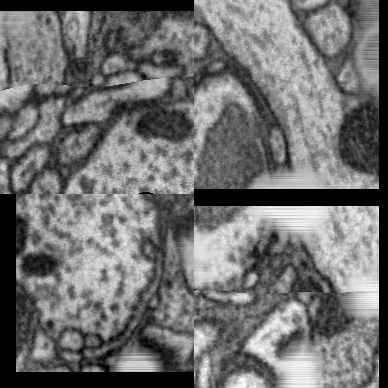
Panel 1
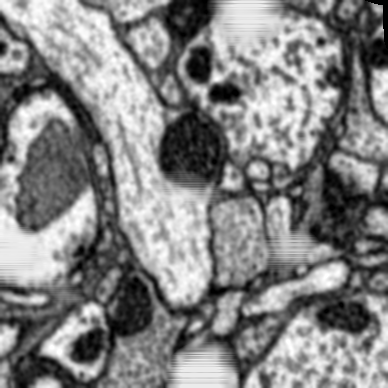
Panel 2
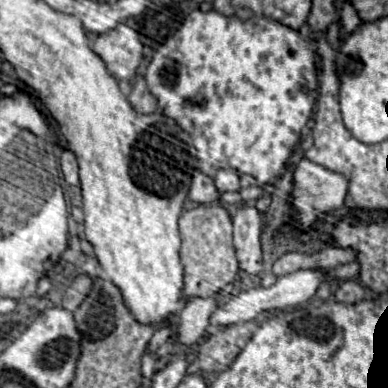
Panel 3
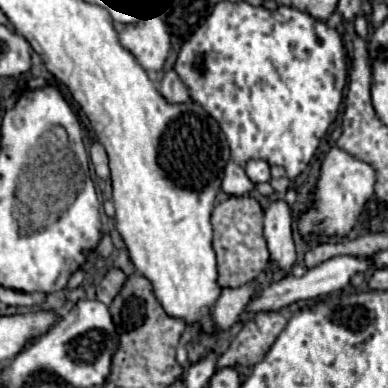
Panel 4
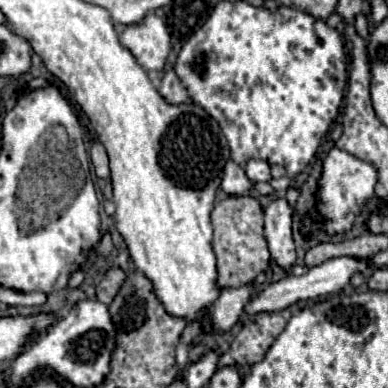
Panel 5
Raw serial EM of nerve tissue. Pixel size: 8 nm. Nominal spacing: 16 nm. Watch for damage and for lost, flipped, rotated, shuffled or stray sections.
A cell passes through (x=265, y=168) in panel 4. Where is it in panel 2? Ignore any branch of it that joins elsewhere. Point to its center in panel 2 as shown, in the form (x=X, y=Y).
(x=258, y=170)

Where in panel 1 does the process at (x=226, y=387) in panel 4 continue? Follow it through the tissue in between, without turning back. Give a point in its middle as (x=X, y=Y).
(x=44, y=193)

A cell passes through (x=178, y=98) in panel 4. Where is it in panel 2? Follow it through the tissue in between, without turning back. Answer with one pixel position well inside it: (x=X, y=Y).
(x=170, y=91)

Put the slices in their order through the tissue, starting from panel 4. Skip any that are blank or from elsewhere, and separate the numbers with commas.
4, 5, 3, 2, 1

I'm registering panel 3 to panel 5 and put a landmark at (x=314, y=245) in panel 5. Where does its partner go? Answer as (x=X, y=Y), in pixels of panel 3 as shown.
(x=282, y=256)

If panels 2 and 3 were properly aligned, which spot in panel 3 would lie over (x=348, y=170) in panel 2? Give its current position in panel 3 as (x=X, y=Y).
(x=317, y=181)

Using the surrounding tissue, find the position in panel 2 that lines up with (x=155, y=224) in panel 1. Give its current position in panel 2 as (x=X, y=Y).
(x=340, y=52)

